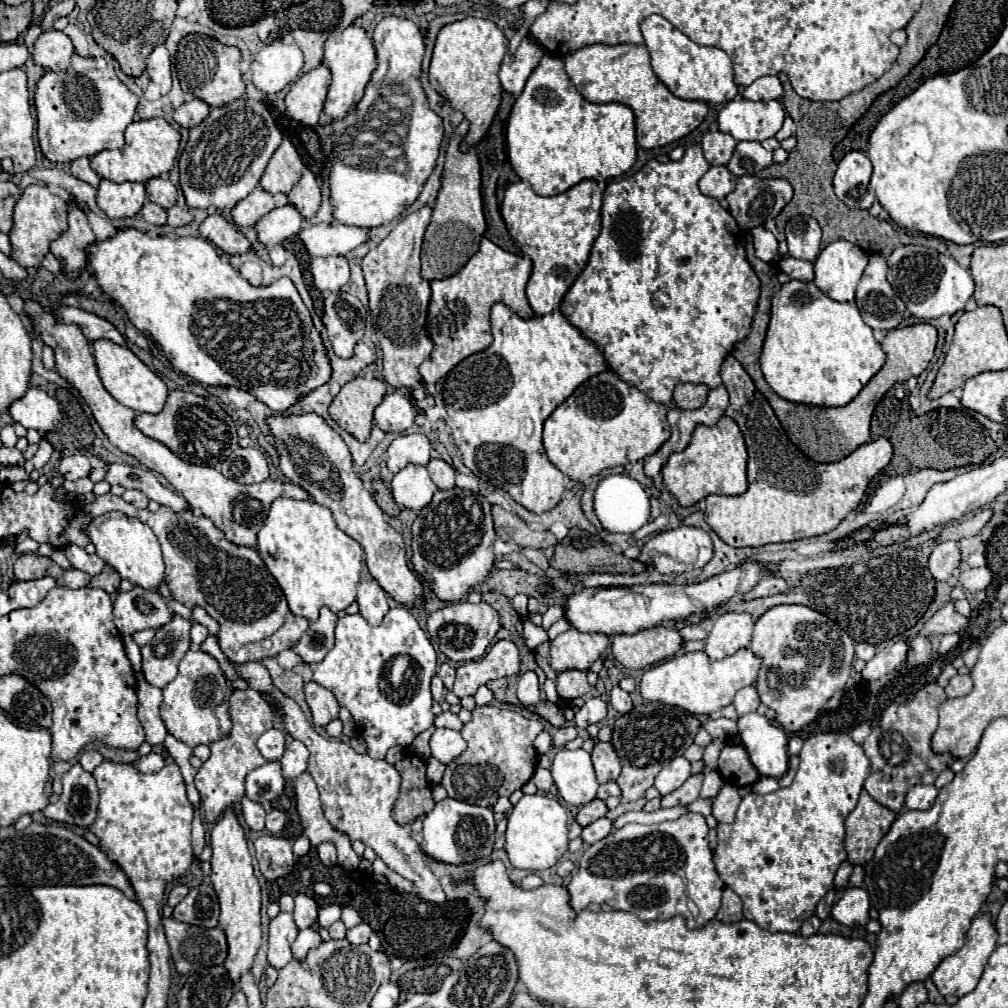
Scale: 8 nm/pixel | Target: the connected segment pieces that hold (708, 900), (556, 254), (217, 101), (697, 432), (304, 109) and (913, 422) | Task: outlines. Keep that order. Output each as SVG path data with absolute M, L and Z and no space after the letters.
M688 811L676 821L654 825L628 823L590 845L582 853L578 871L566 889L570 907L576 913L584 911L590 903L608 903L612 909L630 911L642 921L682 915L690 929L698 929L714 919L720 909L724 883L708 847L706 819L700 813Z
M590 179L580 181L578 185L570 187L568 191L564 191L560 195L554 195L554 197L536 195L532 191L530 183L526 183L526 181L512 183L506 189L500 213L504 217L504 223L506 223L512 239L520 245L522 253L532 259L534 269L532 269L530 281L526 285L526 297L528 297L528 303L536 315L544 315L544 313L558 309L562 303L562 297L566 295L570 285L576 281L576 277L586 267L588 257L590 257L590 249L600 233L600 207L602 207L602 191L600 191L598 183L590 181Z
M188 35L180 41L176 53L176 71L182 91L192 93L210 107L222 107L244 95L244 81L240 75L240 51L236 47L222 45L220 41L206 35Z
M722 417L714 427L698 425L692 433L688 447L680 453L672 453L662 467L666 489L678 499L682 507L690 507L712 493L742 495L748 489L746 481L746 445L738 425L730 417Z
M320 65L292 83L286 95L286 115L306 127L314 127L324 107L324 99L330 87L330 69Z
M896 383L876 405L874 417L872 417L872 439L886 437L894 447L894 457L884 469L888 477L894 475L906 475L920 469L954 469L964 465L980 465L984 463L992 453L998 451L996 443L974 417L970 417L964 411L956 409L938 409L930 411L922 417L914 415L908 403L908 391L904 383Z

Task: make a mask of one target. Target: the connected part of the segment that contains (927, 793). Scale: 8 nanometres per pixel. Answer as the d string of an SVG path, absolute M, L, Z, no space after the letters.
M914 785L906 795L906 807L926 811L932 807L936 795L938 795L938 789L934 785Z

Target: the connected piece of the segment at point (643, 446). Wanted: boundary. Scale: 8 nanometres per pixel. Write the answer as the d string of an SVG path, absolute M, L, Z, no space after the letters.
M602 371L584 381L546 421L544 421L544 449L548 459L572 481L586 481L598 475L602 469L626 465L644 459L660 449L670 437L670 429L660 417L660 405L648 395L638 391L634 385L624 383L614 371Z

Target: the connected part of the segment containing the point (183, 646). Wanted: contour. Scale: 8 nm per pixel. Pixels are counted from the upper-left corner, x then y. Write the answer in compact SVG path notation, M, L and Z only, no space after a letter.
M174 615L168 625L156 631L152 643L142 647L142 669L148 683L162 689L176 677L178 663L190 649L190 627L188 619Z

